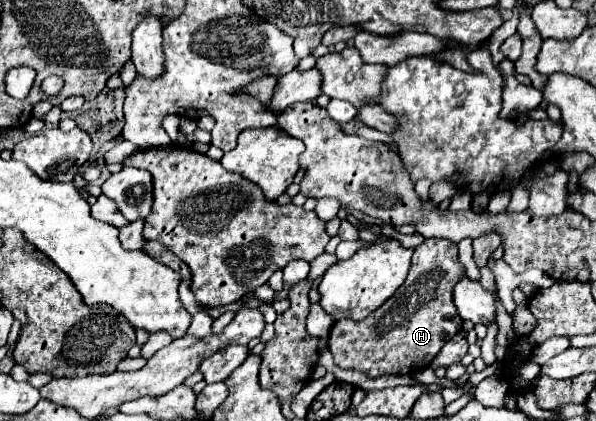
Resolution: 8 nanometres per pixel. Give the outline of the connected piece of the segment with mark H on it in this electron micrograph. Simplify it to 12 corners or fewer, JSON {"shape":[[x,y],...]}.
{"shape":[[425,239],[385,307],[329,351],[367,377],[415,375],[463,327],[457,245]]}

